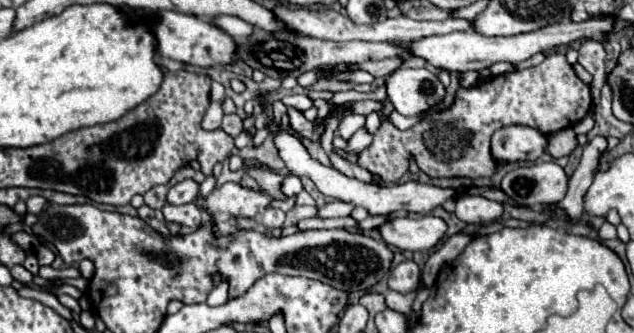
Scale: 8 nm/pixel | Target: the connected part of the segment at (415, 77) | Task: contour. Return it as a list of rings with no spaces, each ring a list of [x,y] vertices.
[[[397,69],[385,79],[385,87],[387,99],[405,117],[427,111],[445,97],[445,87],[427,69]]]

